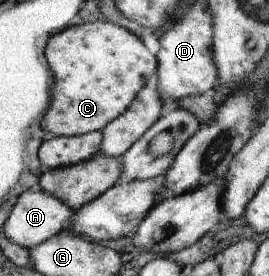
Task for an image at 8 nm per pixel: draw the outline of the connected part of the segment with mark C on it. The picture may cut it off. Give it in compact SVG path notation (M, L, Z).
M107 21L67 27L44 39L41 52L53 75L53 86L51 102L40 126L56 137L102 131L127 110L137 92L156 74L158 62L138 36Z

